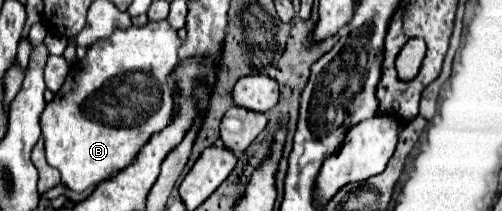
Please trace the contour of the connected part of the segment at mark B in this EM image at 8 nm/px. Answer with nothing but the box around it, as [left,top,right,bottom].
[39,20,181,192]

